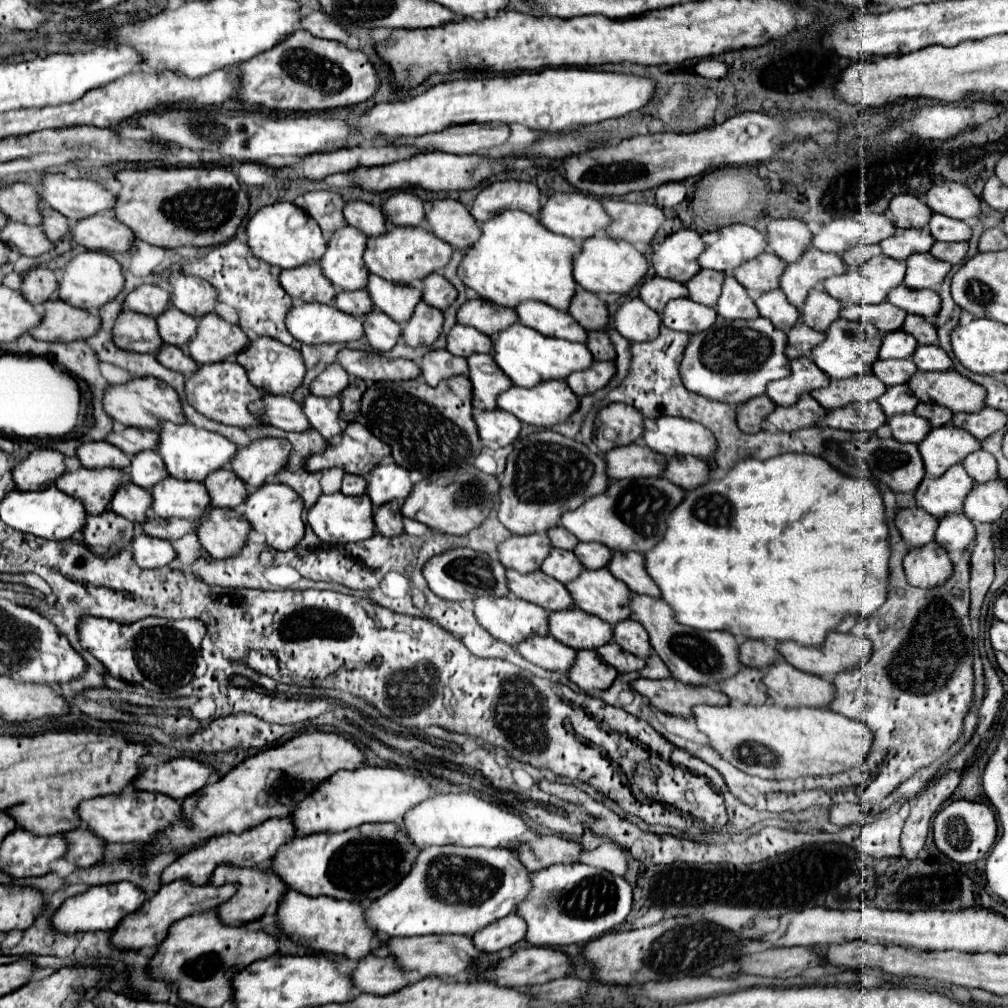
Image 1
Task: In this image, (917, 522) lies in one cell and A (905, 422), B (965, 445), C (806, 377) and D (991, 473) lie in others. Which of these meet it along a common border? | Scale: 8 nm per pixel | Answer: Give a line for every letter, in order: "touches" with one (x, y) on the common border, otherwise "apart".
A: apart
B: apart
C: apart
D: apart

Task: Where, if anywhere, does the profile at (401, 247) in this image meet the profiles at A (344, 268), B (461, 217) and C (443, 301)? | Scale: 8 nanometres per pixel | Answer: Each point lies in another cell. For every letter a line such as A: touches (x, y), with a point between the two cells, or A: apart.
A: touches (362, 257)
B: touches (439, 237)
C: touches (429, 273)

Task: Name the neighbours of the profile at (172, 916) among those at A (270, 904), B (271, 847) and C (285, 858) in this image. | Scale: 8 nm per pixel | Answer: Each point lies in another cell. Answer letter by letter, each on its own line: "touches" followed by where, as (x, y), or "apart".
A: touches (226, 883)
B: touches (188, 880)
C: apart

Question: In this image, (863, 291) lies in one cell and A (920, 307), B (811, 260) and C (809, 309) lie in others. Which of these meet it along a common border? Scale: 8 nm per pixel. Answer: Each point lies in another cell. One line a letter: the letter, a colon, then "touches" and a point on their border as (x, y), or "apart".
A: touches (891, 288)
B: touches (831, 276)
C: touches (831, 296)

